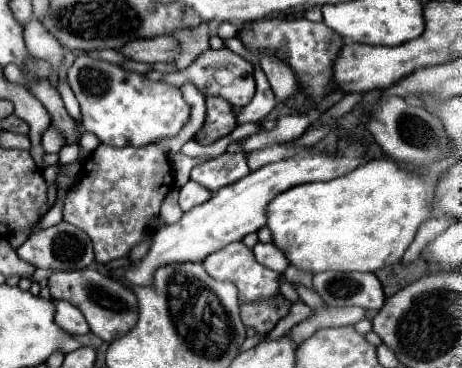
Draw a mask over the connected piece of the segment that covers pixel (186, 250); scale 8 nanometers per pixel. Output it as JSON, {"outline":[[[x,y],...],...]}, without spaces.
{"outline":[[[347,142],[347,148],[343,148],[343,156],[309,156],[309,158],[295,158],[295,160],[283,160],[275,164],[267,164],[251,174],[245,176],[245,180],[239,180],[235,184],[229,184],[215,192],[211,200],[207,200],[201,206],[191,208],[191,212],[185,212],[183,218],[177,224],[161,226],[155,236],[153,244],[145,258],[139,260],[137,266],[129,266],[125,272],[127,282],[135,286],[147,286],[153,280],[155,268],[163,264],[177,264],[177,262],[201,262],[205,256],[213,254],[215,250],[243,240],[247,234],[257,232],[267,224],[267,206],[269,202],[285,192],[287,188],[295,184],[305,182],[323,182],[333,180],[335,176],[343,176],[343,172],[349,172],[351,168],[359,166],[363,158],[363,146]]]}

